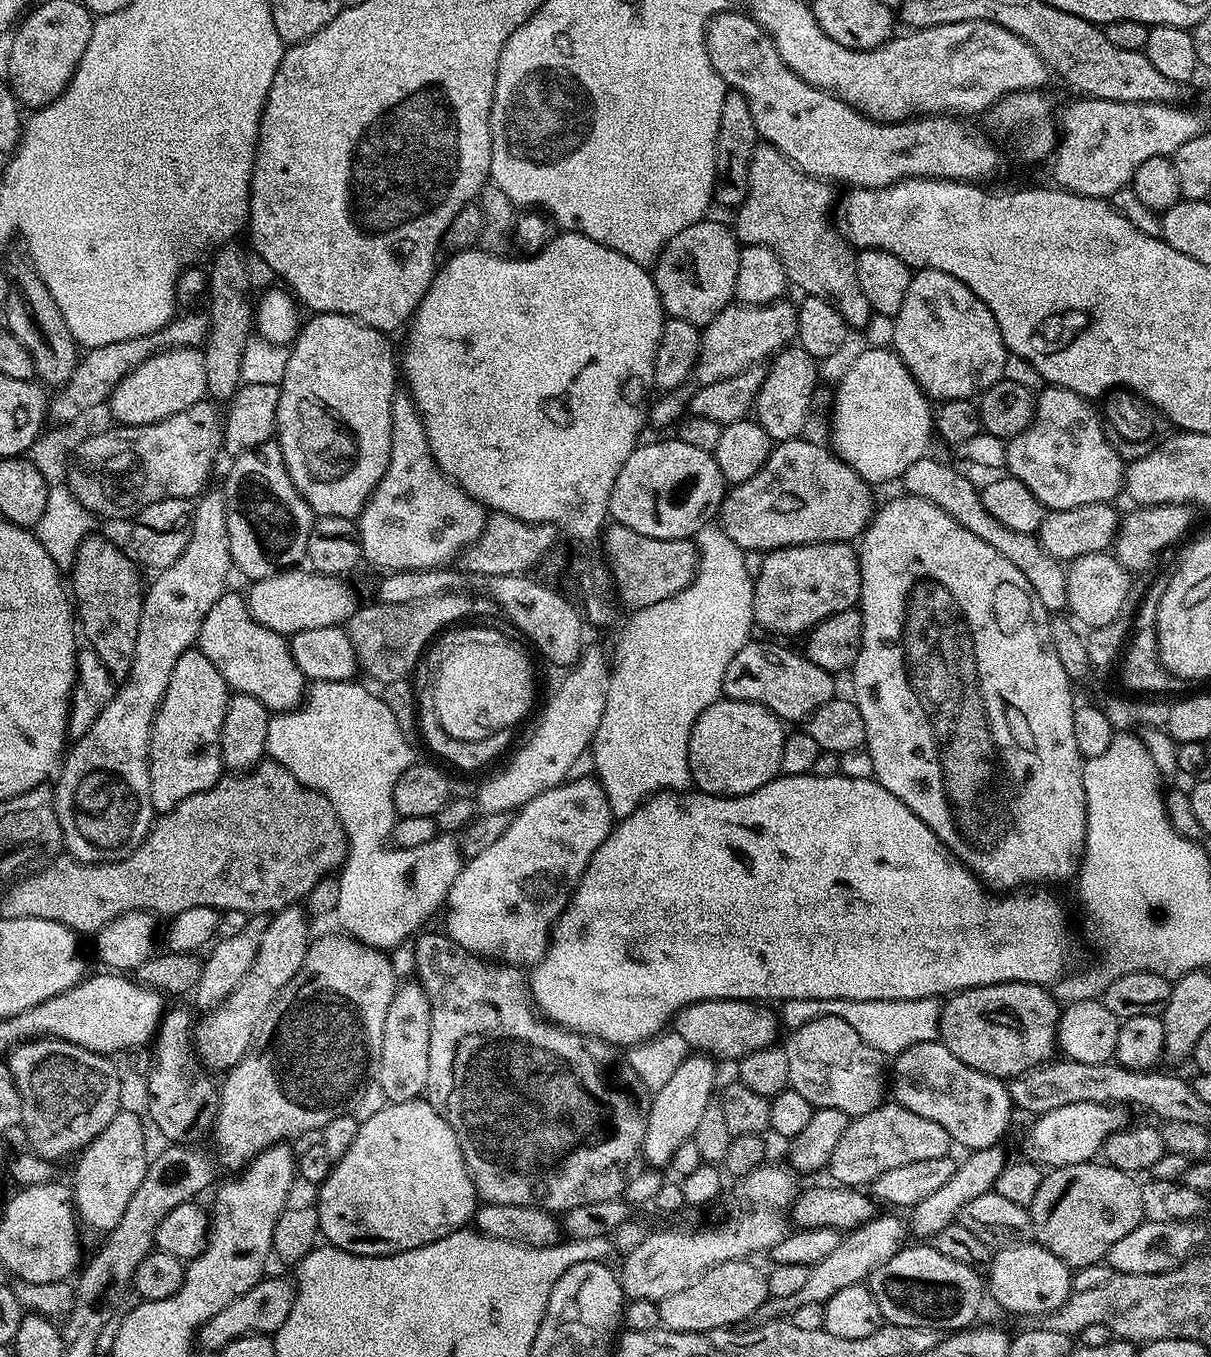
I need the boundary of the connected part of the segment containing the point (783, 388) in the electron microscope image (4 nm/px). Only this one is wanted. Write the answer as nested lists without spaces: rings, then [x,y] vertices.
[[[785,346],[771,357],[764,385],[756,395],[754,419],[772,441],[795,440],[805,435],[804,427],[812,412],[812,395],[816,392],[816,368],[818,362],[799,346]]]

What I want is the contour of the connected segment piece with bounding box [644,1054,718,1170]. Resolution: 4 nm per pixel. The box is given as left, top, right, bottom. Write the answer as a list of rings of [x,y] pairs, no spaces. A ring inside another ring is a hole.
[[[690,1054],[674,1070],[666,1086],[655,1089],[652,1105],[647,1105],[648,1121],[644,1139],[644,1163],[656,1170],[664,1170],[671,1165],[675,1151],[682,1142],[692,1139],[698,1130],[702,1114],[706,1114],[708,1105],[713,1103],[716,1088],[717,1061],[708,1054]]]

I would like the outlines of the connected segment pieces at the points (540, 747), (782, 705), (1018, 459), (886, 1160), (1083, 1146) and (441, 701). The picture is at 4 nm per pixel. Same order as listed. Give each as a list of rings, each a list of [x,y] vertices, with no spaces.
[[[589,643],[581,652],[578,663],[567,673],[569,676],[549,698],[536,733],[520,749],[517,747],[511,753],[512,761],[501,772],[494,773],[481,786],[480,793],[475,793],[474,799],[481,813],[515,813],[538,794],[557,788],[573,775],[572,767],[579,762],[583,752],[585,755],[589,751],[594,734],[602,722],[611,673],[609,649]]]
[[[753,639],[726,666],[724,675],[724,696],[729,700],[740,700],[743,704],[760,704],[769,708],[781,721],[807,721],[808,717],[837,695],[833,673],[822,670],[810,662],[803,651],[783,648],[780,644],[767,644]]]
[[[1048,386],[1039,393],[1036,401],[1036,413],[1030,422],[1030,426],[1026,430],[1022,430],[1022,434],[1015,436],[1013,440],[1007,441],[1007,475],[1014,477],[1018,482],[1022,482],[1022,486],[1026,486],[1026,490],[1030,490],[1030,494],[1034,494],[1034,498],[1038,498],[1038,502],[1045,510],[1057,512],[1058,510],[1074,510],[1074,506],[1086,506],[1090,502],[1102,502],[1107,504],[1115,501],[1116,495],[1121,495],[1124,487],[1124,473],[1126,471],[1126,460],[1116,453],[1114,445],[1108,441],[1108,436],[1104,433],[1106,431],[1105,425],[1102,423],[1102,416],[1099,411],[1092,409],[1093,401],[1091,399],[1082,397],[1077,392],[1071,392],[1065,388],[1058,388],[1055,386]]]
[[[885,1102],[870,1110],[870,1114],[849,1119],[826,1172],[836,1179],[833,1181],[837,1185],[868,1186],[874,1178],[886,1174],[886,1170],[894,1170],[894,1166],[907,1166],[909,1162],[923,1162],[926,1158],[942,1158],[953,1148],[950,1134],[946,1134],[938,1122],[930,1122],[930,1118],[922,1118],[901,1104]]]
[[[1070,1102],[1070,1106],[1039,1113],[1024,1132],[1023,1159],[1048,1170],[1095,1161],[1101,1155],[1106,1138],[1129,1123],[1127,1114],[1123,1107],[1098,1102]]]
[[[460,626],[460,636],[452,636],[452,640],[448,640],[448,656],[444,656],[444,659],[435,665],[434,670],[436,670],[436,685],[431,685],[430,688],[434,694],[434,710],[438,714],[438,722],[442,726],[442,730],[446,730],[446,734],[450,734],[450,738],[477,740],[478,738],[486,738],[498,730],[515,729],[516,723],[532,708],[532,664],[528,661],[527,654],[514,641],[507,640],[502,633],[495,632],[492,628]]]

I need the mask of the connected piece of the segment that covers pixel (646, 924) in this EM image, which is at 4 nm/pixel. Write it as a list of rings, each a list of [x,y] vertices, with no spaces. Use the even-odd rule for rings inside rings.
[[[781,774],[775,780],[766,782],[766,786],[762,786],[745,796],[711,796],[699,790],[657,792],[655,796],[649,796],[631,814],[623,817],[613,827],[612,832],[606,838],[606,842],[602,842],[602,846],[598,846],[598,850],[590,858],[584,876],[581,878],[580,883],[576,885],[576,890],[572,893],[568,905],[564,907],[564,912],[556,920],[547,954],[531,969],[530,995],[533,1005],[553,1024],[558,1024],[561,1028],[566,1028],[570,1032],[580,1032],[583,1036],[594,1036],[596,1039],[605,1040],[607,1044],[613,1046],[621,1046],[620,1044],[635,1046],[643,1044],[645,1040],[651,1040],[653,1036],[658,1036],[665,1031],[673,1023],[676,1013],[685,1008],[687,1004],[702,1002],[703,1000],[750,1000],[753,1002],[772,1002],[768,1000],[777,1000],[777,1002],[785,1000],[857,1000],[858,1002],[866,1002],[867,1000],[917,1000],[918,998],[947,998],[967,988],[977,988],[987,984],[1005,984],[1011,980],[1052,986],[1066,972],[1064,963],[1068,960],[1068,924],[1064,921],[1064,908],[1056,901],[1055,894],[1044,891],[1048,890],[1016,890],[1011,894],[996,895],[985,890],[981,881],[973,876],[972,871],[937,838],[934,830],[930,830],[930,826],[926,826],[926,822],[922,822],[922,818],[918,818],[918,814],[914,814],[914,810],[910,810],[910,806],[906,806],[906,802],[900,802],[898,798],[894,798],[894,794],[890,794],[890,790],[883,788],[874,778],[863,780],[862,778],[850,778],[839,774],[834,776],[813,776],[811,774],[807,776],[786,776]]]

